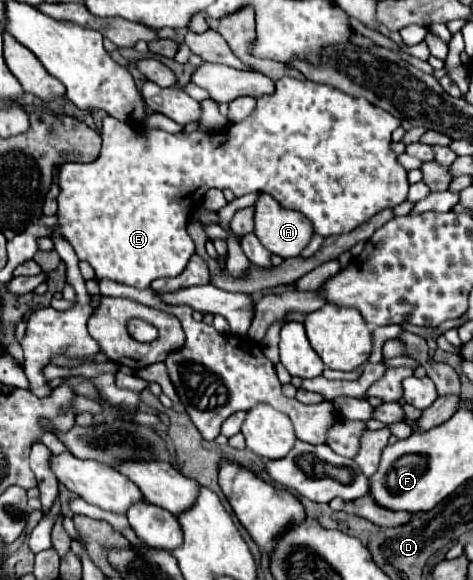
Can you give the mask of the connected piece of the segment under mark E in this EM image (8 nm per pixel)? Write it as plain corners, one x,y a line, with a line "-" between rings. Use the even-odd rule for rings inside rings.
291,77
279,79
275,83
275,91
271,95
261,95
257,99
257,109
249,119
245,119
241,123
233,123
227,129
227,133
213,133
213,137
203,135
199,131
193,131
191,135
181,135
181,133
171,135
171,133
165,133
165,131
159,131
159,129
153,129
149,133
141,133
135,127
131,127
129,123
121,123
115,117
105,117
103,119
103,129
101,129
103,147
101,147
101,153
99,153
97,161
93,161
93,163
65,163
63,167
59,167
61,193
59,193
59,199
57,199
57,203
59,203
57,227
61,229
63,237
73,245
77,257
87,261
95,269
97,279
113,279
117,283
131,285
131,287
137,287
137,289
147,289
153,279
157,279
157,277
175,277
185,269
189,257
195,253
195,243
187,233
189,211
195,211
199,207
199,203
201,203
207,189
219,187
215,183
225,183
225,189
229,187
235,193
235,197
241,197
241,195
247,195
247,193
253,193
253,191
269,193
285,209
295,209
295,211
301,211
305,217
309,217
313,221
315,233
319,233
323,237
349,233
355,227
367,223
379,211
391,209
393,205
403,203
405,197
407,197
407,187
409,187
407,171
397,163
397,155
389,149
391,133
399,125
401,125
399,119
395,119
391,113
383,111
381,107
371,105
367,99
351,97
351,95
339,91
339,89
319,85
319,83
313,83
313,81
297,81
297,79
291,79

